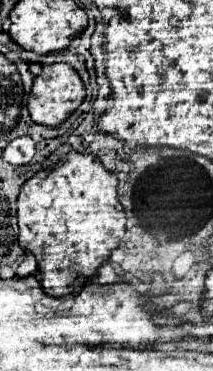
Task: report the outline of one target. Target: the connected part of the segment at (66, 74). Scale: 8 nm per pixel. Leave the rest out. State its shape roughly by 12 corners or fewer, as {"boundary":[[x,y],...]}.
{"boundary":[[68,63],[44,65],[28,111],[58,127],[86,99]]}

